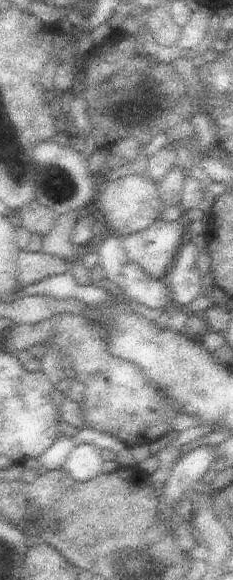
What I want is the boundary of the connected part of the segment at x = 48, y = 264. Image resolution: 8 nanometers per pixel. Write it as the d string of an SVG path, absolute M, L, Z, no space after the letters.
M22 250L18 257L19 283L27 287L50 275L70 271L70 263L61 260L62 257L46 254L45 250L37 253Z

